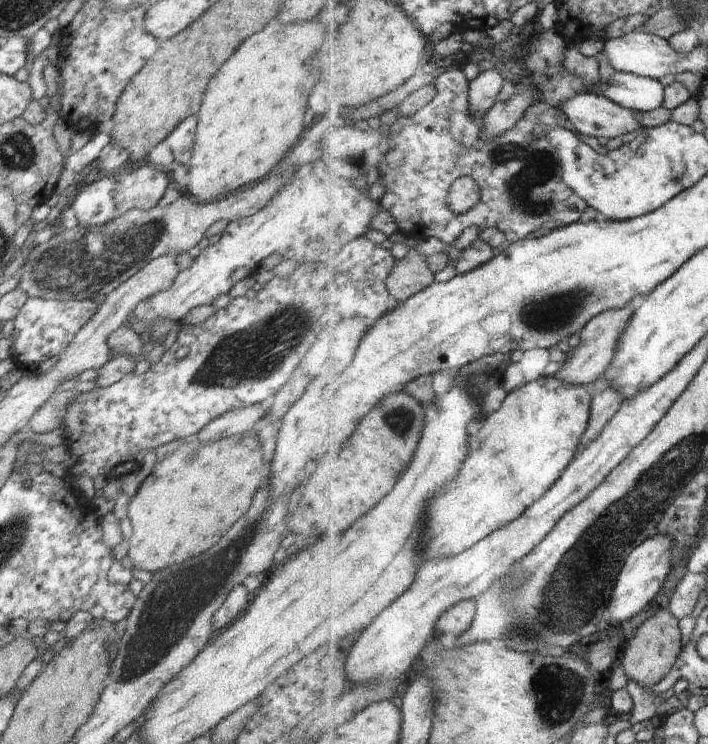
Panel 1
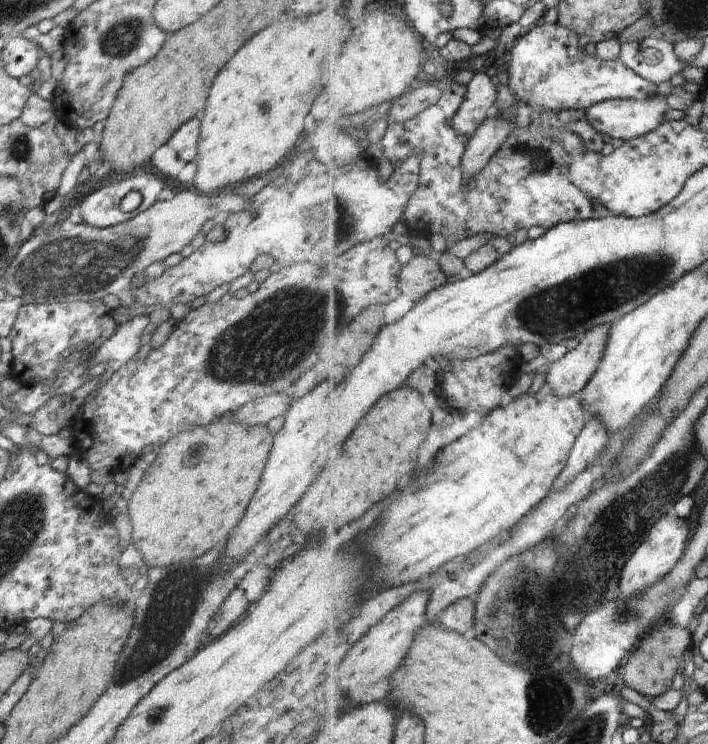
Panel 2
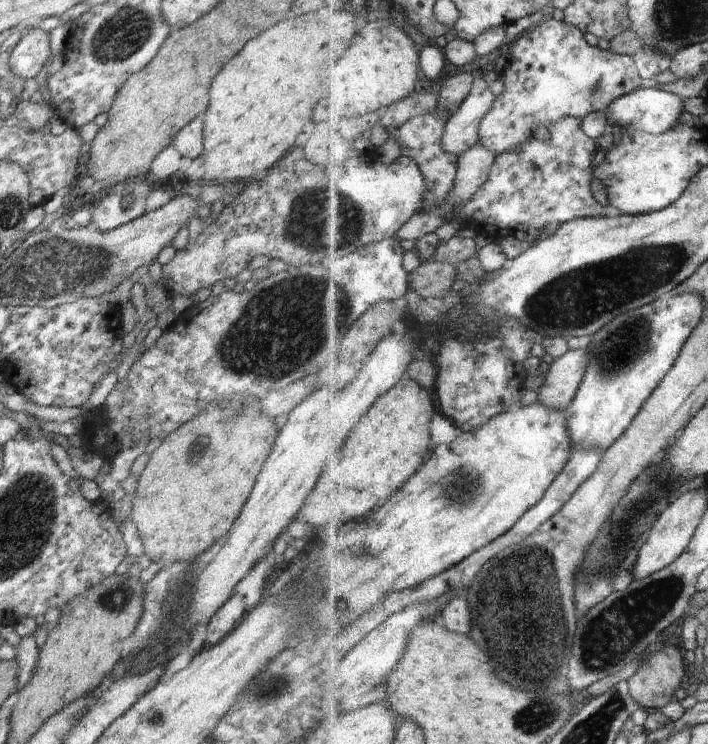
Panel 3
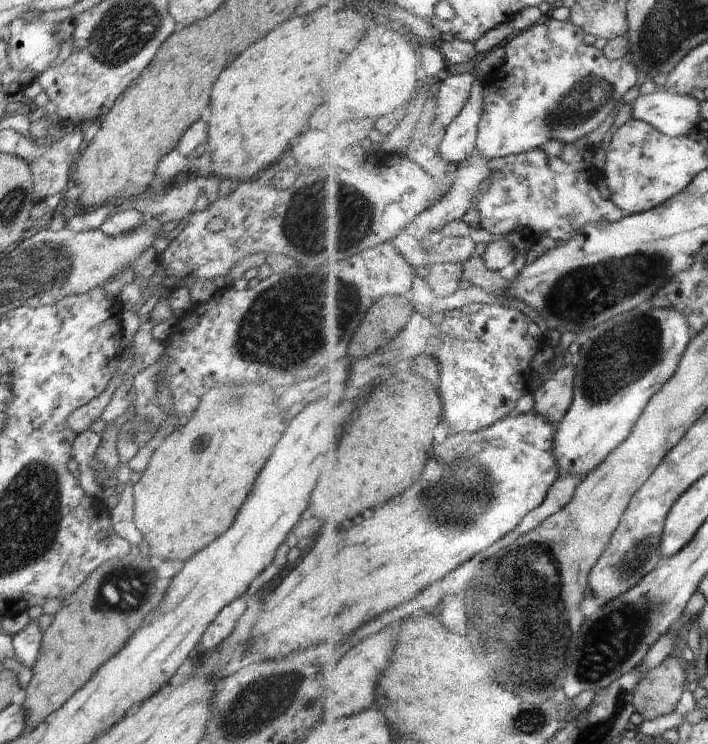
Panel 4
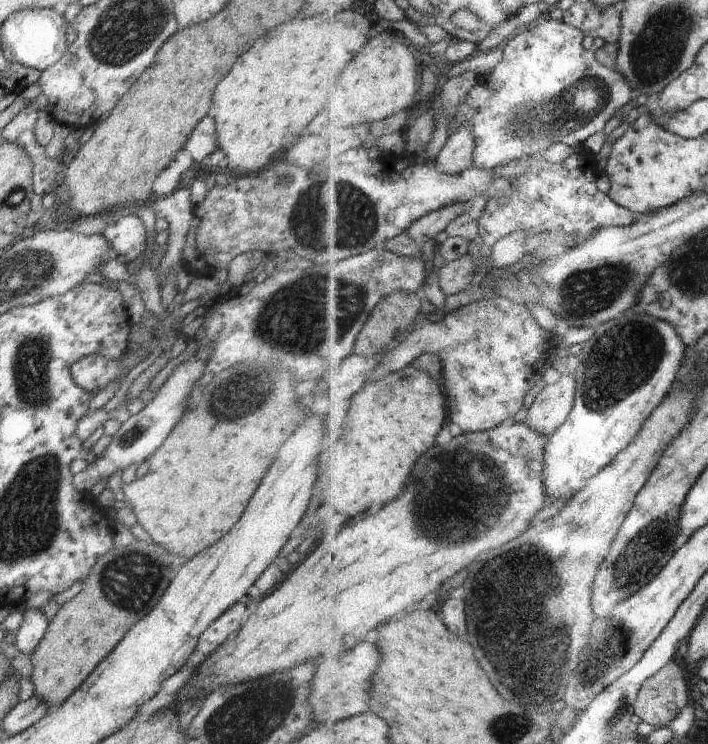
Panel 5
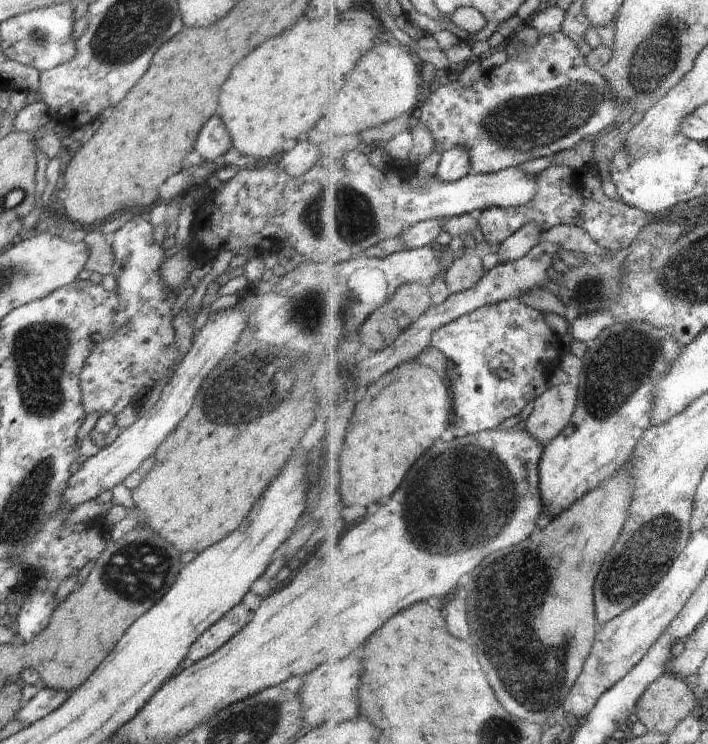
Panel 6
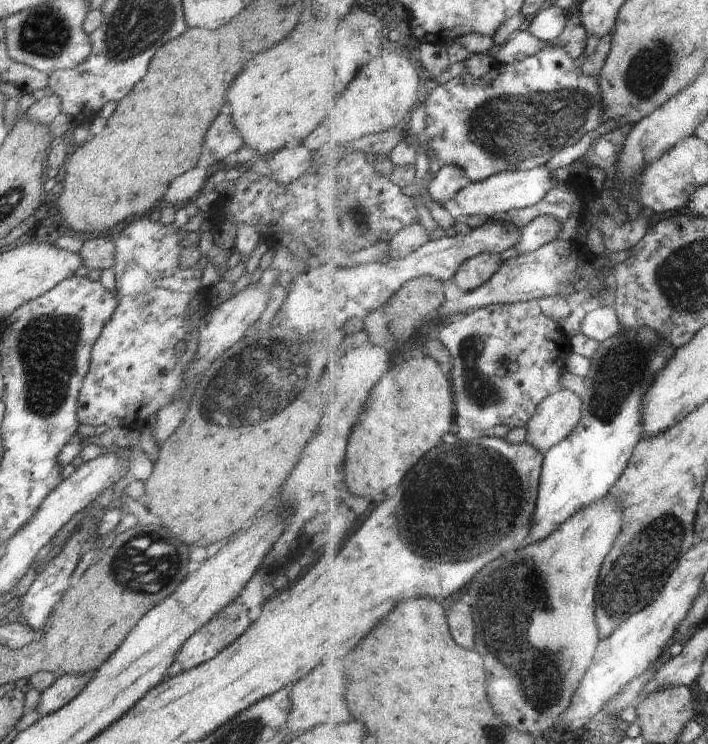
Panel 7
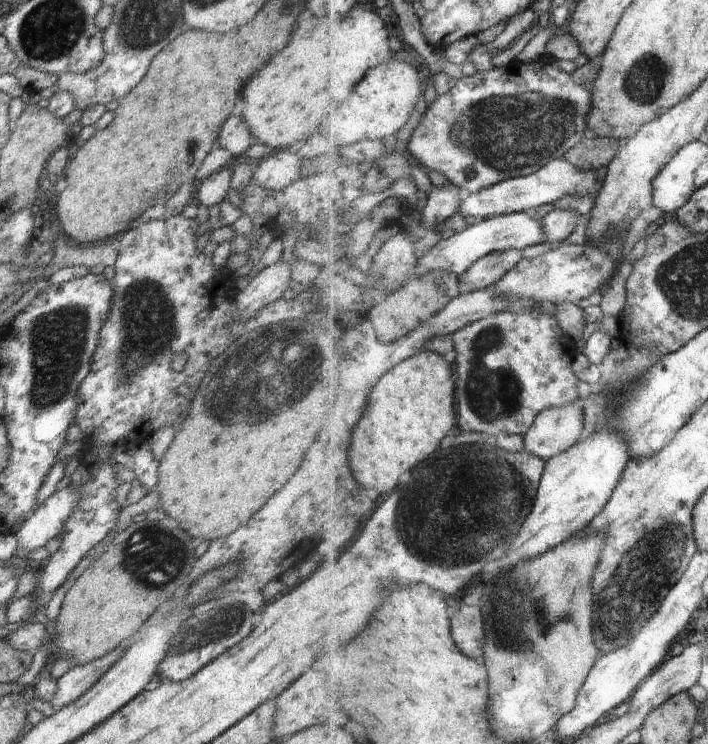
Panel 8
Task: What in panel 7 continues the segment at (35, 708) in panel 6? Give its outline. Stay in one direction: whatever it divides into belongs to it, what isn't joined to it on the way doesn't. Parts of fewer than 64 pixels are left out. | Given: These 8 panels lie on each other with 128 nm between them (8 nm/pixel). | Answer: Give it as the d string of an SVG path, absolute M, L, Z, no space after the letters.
M88 670L86 674L64 674L57 678L52 686L40 693L40 704L38 704L36 712L44 717L60 710L72 702L72 699L76 698L85 686L88 686L88 682L92 682L93 674L96 674L96 670L94 672Z

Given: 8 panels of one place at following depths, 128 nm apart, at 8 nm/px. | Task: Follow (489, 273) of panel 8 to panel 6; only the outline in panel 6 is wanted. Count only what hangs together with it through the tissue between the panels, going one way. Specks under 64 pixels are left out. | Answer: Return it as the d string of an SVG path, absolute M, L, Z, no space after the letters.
M467 251L462 257L449 266L445 281L452 293L463 292L475 288L484 275L483 254L479 251Z

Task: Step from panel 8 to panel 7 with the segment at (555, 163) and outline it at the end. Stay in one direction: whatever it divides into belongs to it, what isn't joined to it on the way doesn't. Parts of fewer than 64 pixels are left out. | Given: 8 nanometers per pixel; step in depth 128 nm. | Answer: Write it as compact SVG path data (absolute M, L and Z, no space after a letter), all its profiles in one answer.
M546 165L532 170L513 170L495 174L487 181L470 183L454 200L450 200L445 208L450 210L457 220L468 216L488 216L490 220L500 214L506 214L514 209L530 208L540 204L554 190L556 179L560 172L550 171Z

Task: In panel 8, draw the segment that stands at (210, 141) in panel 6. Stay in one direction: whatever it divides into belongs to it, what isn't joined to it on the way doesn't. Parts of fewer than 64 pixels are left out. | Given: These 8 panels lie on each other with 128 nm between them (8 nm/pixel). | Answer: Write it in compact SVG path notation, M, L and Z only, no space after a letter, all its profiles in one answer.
M239 113L228 116L226 122L220 126L217 144L222 146L222 148L228 149L228 152L231 152L235 161L241 160L246 150L254 142L254 136L250 134L246 122L242 120Z

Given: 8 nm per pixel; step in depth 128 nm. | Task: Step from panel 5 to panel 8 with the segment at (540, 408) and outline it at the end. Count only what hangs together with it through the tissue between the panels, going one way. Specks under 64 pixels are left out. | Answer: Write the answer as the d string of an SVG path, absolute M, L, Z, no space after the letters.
M584 402L544 410L524 436L524 450L545 461L568 452L586 435Z

